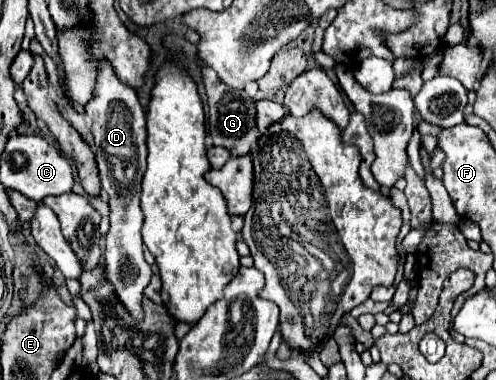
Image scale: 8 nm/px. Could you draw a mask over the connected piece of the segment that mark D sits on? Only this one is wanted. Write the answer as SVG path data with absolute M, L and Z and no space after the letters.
M105 62L97 76L95 98L85 106L87 116L93 126L91 132L95 136L95 160L99 168L99 178L103 188L109 194L109 232L105 236L105 278L115 286L115 296L123 302L125 310L137 322L143 322L143 288L151 280L151 266L143 258L143 240L141 226L143 214L139 208L141 198L141 178L147 170L147 128L143 122L143 108L139 104L137 92L115 76L113 68Z

